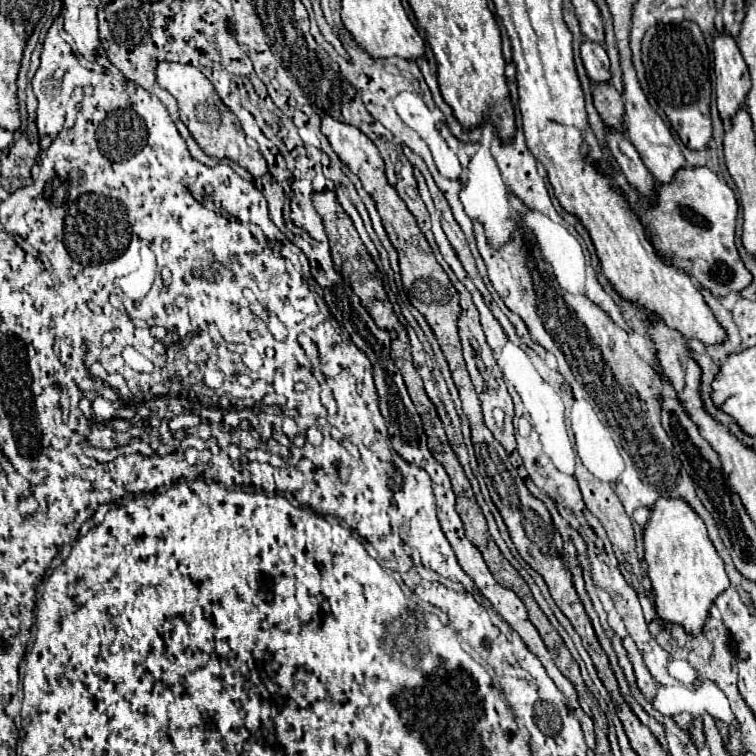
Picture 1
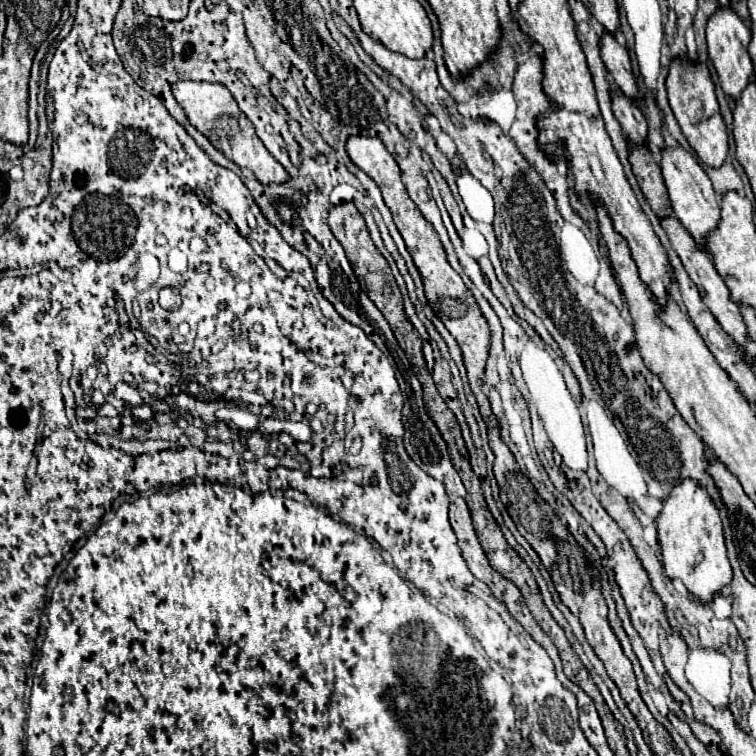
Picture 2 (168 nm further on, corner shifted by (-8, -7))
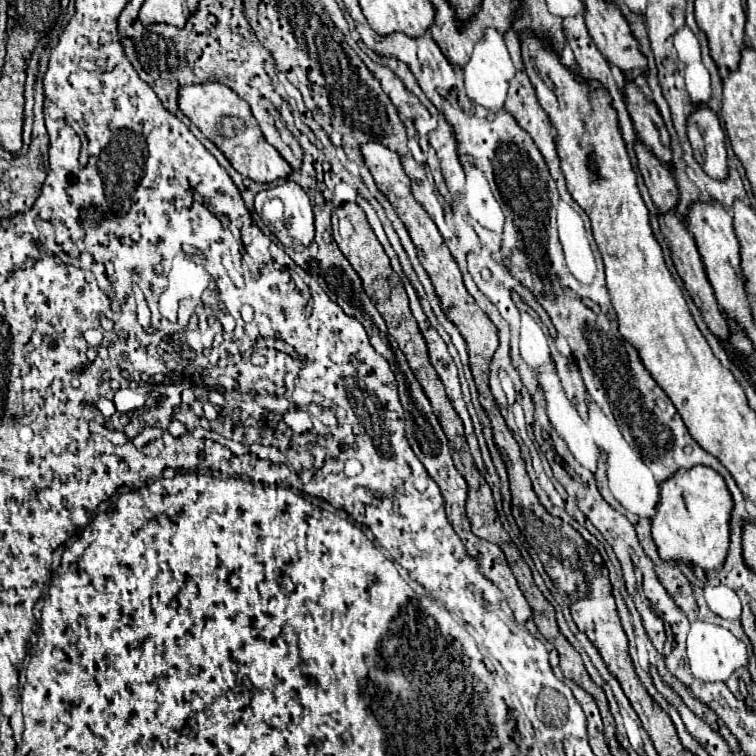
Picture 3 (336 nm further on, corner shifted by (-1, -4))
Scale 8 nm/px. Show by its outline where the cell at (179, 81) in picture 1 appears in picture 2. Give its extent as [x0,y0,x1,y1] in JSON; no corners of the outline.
[171,80,289,184]

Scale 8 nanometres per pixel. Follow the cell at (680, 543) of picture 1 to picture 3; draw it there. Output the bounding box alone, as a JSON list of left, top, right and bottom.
[652,465,734,571]

